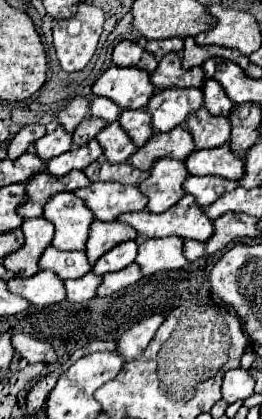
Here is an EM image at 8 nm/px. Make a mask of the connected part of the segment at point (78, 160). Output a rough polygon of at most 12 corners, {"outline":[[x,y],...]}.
{"outline":[[93,139],[89,145],[47,161],[47,173],[63,177],[85,169],[103,155]]}

